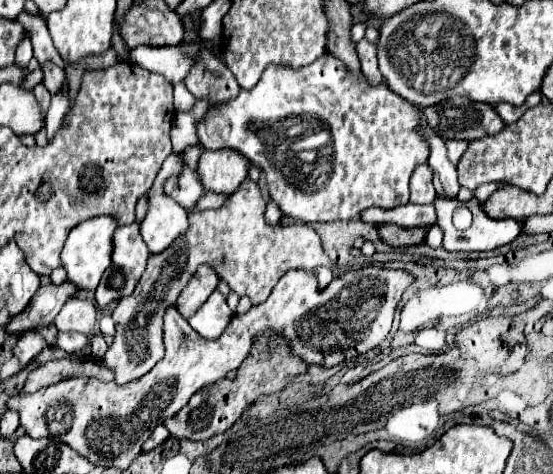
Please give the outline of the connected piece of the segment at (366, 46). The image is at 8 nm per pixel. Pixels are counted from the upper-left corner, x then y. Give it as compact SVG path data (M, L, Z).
M361 39L357 43L357 55L359 55L359 61L361 61L361 71L365 73L367 81L371 85L375 83L381 83L383 81L383 75L377 67L377 53L375 53L375 45L369 43L367 39Z

